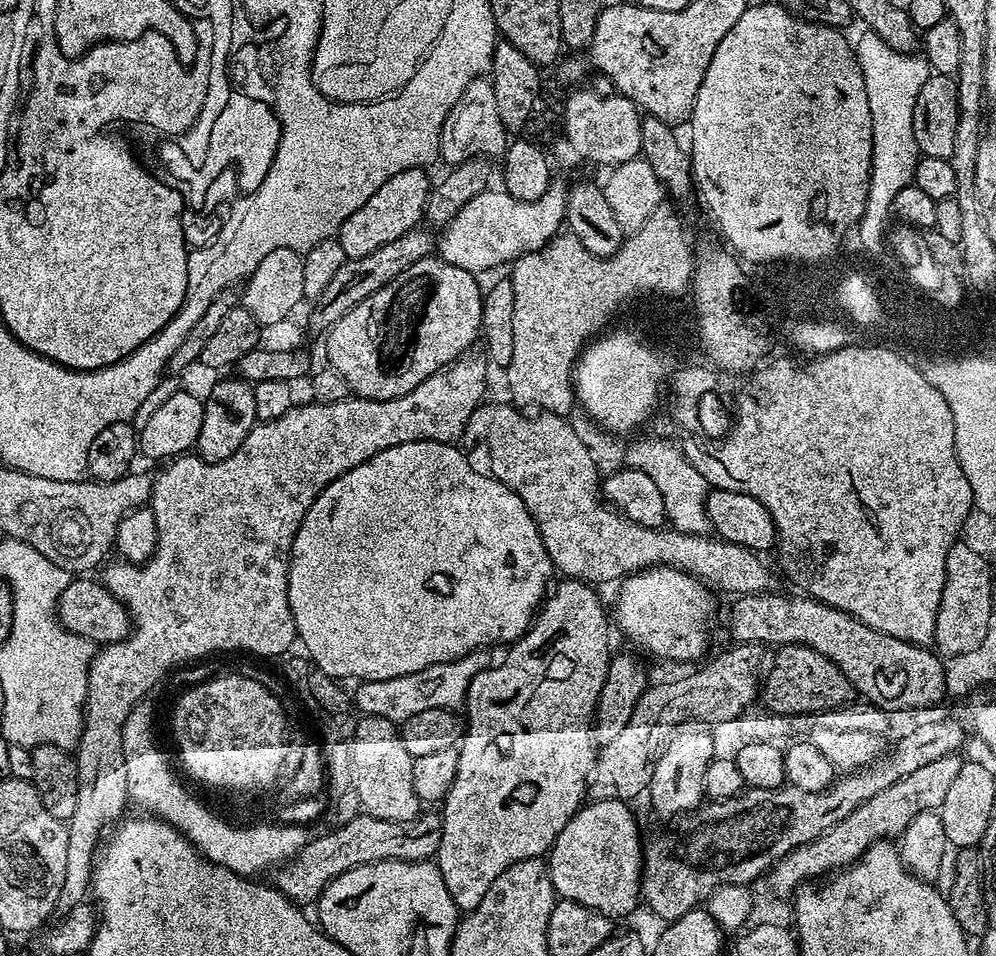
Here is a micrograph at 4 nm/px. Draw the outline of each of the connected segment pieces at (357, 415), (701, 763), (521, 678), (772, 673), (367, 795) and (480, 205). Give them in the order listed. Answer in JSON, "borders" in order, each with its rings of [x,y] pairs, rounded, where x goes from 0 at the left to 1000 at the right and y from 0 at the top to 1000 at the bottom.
{"borders":[[[[471,366],[455,381],[448,381],[441,389],[437,389],[432,395],[428,395],[412,412],[404,412],[400,416],[391,418],[363,418],[350,416],[323,423],[320,421],[298,422],[283,437],[263,439],[257,442],[247,454],[247,462],[231,475],[231,479],[223,479],[223,483],[207,483],[196,475],[178,477],[172,483],[166,484],[161,495],[156,495],[153,504],[153,521],[151,530],[155,538],[155,546],[159,546],[159,567],[155,579],[146,590],[130,590],[128,588],[109,589],[103,595],[102,610],[105,615],[114,621],[129,636],[131,645],[131,660],[129,666],[113,674],[103,675],[93,685],[92,696],[88,699],[88,725],[84,731],[84,755],[80,773],[76,775],[74,794],[78,805],[78,843],[74,843],[74,851],[67,859],[68,884],[66,885],[66,923],[62,923],[62,935],[58,935],[57,951],[70,952],[75,946],[85,945],[92,928],[92,910],[96,907],[96,896],[106,871],[126,853],[124,844],[130,844],[129,819],[127,818],[127,789],[122,780],[122,762],[127,751],[133,746],[134,741],[142,735],[141,732],[176,695],[185,695],[188,690],[197,690],[200,686],[209,686],[212,682],[254,682],[257,686],[281,686],[284,687],[290,681],[289,677],[298,673],[297,656],[295,655],[295,642],[291,638],[291,626],[289,624],[289,585],[293,583],[295,563],[303,550],[303,542],[307,542],[307,533],[315,529],[319,517],[331,508],[343,496],[355,492],[355,487],[363,487],[376,475],[384,471],[392,471],[392,467],[404,467],[408,462],[417,460],[440,460],[443,462],[458,462],[466,455],[466,447],[472,441],[472,433],[482,426],[487,417],[486,405],[490,402],[490,388],[492,382],[490,373],[485,367]]],[[[691,759],[680,764],[673,772],[673,780],[665,785],[665,793],[661,793],[657,801],[649,833],[650,836],[655,836],[656,847],[667,858],[678,859],[686,856],[708,840],[709,801],[713,801],[721,787],[714,768],[710,765],[714,766],[707,759]]],[[[569,605],[561,608],[563,611],[553,616],[547,622],[540,639],[538,647],[534,650],[529,661],[517,671],[507,681],[504,697],[496,697],[492,701],[484,701],[476,713],[472,713],[470,729],[467,730],[464,741],[470,744],[468,760],[465,763],[460,779],[460,810],[456,810],[456,818],[452,826],[446,833],[444,844],[446,849],[442,854],[442,880],[436,896],[436,903],[444,918],[448,923],[448,931],[456,939],[459,951],[469,956],[484,944],[488,931],[500,918],[500,914],[507,912],[512,906],[516,906],[525,900],[536,900],[545,896],[553,888],[554,882],[564,872],[568,860],[576,856],[576,851],[587,840],[590,826],[590,811],[594,809],[594,802],[598,797],[600,779],[596,773],[596,750],[598,748],[598,735],[600,726],[604,726],[604,713],[608,713],[608,701],[612,689],[610,682],[610,653],[612,657],[612,644],[606,641],[606,632],[597,614],[586,610],[585,607],[572,607]]],[[[785,674],[778,682],[775,700],[772,703],[770,700],[765,711],[765,736],[767,732],[766,740],[770,744],[792,751],[810,750],[812,747],[848,740],[852,735],[851,727],[856,727],[857,721],[851,714],[849,705],[845,705],[845,701],[841,701],[833,688],[804,674]]],[[[365,749],[358,756],[356,774],[357,779],[351,782],[351,798],[362,846],[370,854],[392,860],[417,858],[423,853],[424,838],[416,831],[416,793],[404,780],[399,758],[388,751]]],[[[562,186],[555,187],[548,203],[536,211],[524,211],[505,199],[494,200],[487,199],[472,207],[441,244],[436,255],[441,271],[469,285],[483,287],[501,276],[513,277],[530,264],[541,264],[563,242],[570,215],[570,197]]]]}

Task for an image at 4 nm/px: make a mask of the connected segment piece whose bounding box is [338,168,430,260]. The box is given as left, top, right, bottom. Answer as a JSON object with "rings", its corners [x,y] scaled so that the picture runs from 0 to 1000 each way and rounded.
{"rings":[[[413,176],[404,182],[396,182],[396,186],[384,190],[384,195],[371,203],[371,208],[363,211],[363,215],[359,215],[359,220],[355,220],[355,224],[343,232],[339,250],[348,271],[367,270],[367,266],[376,266],[380,257],[396,253],[396,249],[408,245],[425,231],[432,200],[428,181],[426,176]]]}

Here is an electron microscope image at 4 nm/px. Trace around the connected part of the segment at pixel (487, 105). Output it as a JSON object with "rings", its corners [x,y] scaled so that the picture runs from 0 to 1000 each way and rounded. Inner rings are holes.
{"rings":[[[493,83],[472,86],[464,103],[460,103],[452,119],[448,119],[448,128],[444,128],[441,166],[457,174],[474,164],[502,165],[509,159],[511,150],[512,138],[500,123],[500,107],[496,104]]]}

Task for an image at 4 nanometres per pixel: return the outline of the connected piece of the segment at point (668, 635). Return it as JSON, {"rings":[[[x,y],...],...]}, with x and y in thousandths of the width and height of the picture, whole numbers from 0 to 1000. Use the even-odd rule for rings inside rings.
{"rings":[[[647,594],[644,598],[637,598],[634,603],[627,604],[621,608],[620,616],[622,620],[618,623],[618,644],[616,640],[616,653],[622,656],[622,661],[635,674],[640,674],[644,678],[644,683],[652,682],[655,686],[660,686],[663,690],[699,690],[702,691],[707,681],[711,678],[711,668],[715,665],[715,647],[719,644],[719,628],[716,616],[712,614],[708,608],[704,607],[702,603],[688,598],[686,594]]]}

